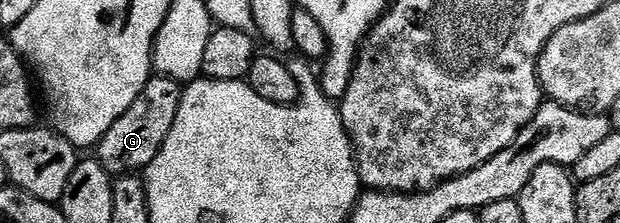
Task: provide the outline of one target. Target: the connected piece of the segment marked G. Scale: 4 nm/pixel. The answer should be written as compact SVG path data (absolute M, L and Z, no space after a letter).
M159 74L153 75L142 94L138 94L138 98L130 106L130 110L126 110L126 114L122 114L122 118L118 118L114 126L106 130L100 143L95 145L95 159L99 160L109 176L115 178L140 174L150 166L150 162L154 162L158 150L162 150L166 142L166 134L170 134L174 126L181 95L181 81Z

